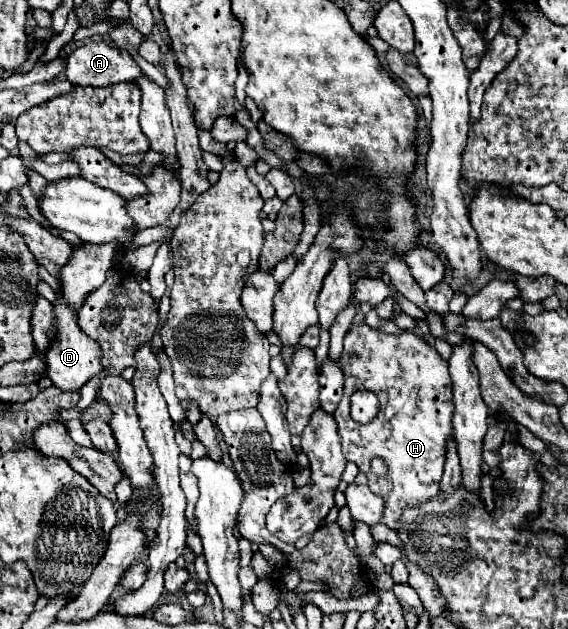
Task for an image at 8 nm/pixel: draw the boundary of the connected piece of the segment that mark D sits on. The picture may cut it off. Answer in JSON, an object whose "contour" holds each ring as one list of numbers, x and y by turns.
{"contour":[[59,289,55,293,55,303,53,303,53,325,55,325,55,337,45,353,47,357,47,375,51,377,53,385,65,391,75,391,81,389,91,375,99,373,103,369,101,365,101,345,95,339,85,337,85,333,79,331,77,325,77,315,71,311,69,303,63,297,63,291]]}

